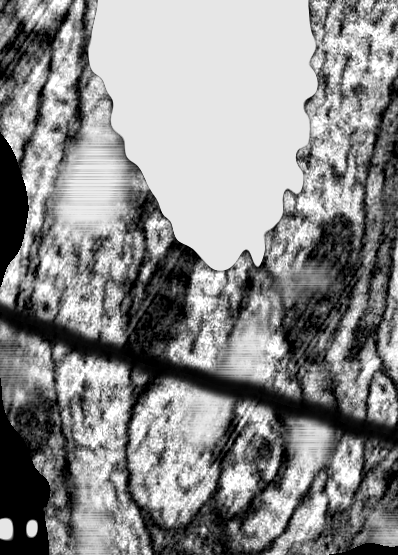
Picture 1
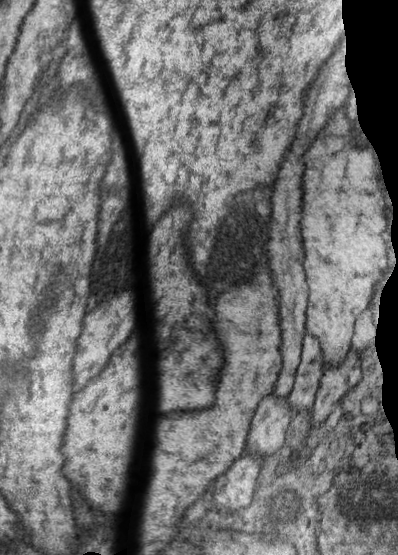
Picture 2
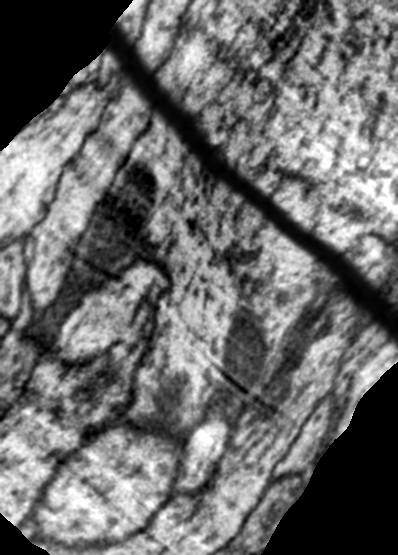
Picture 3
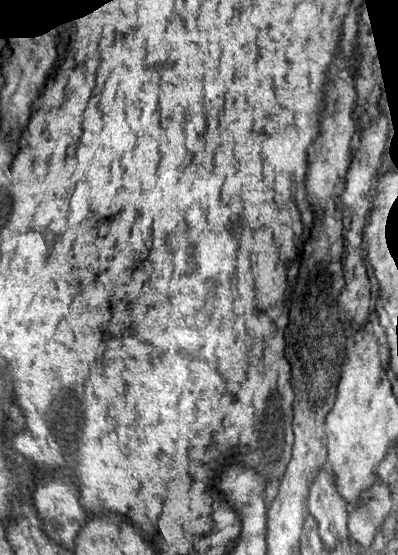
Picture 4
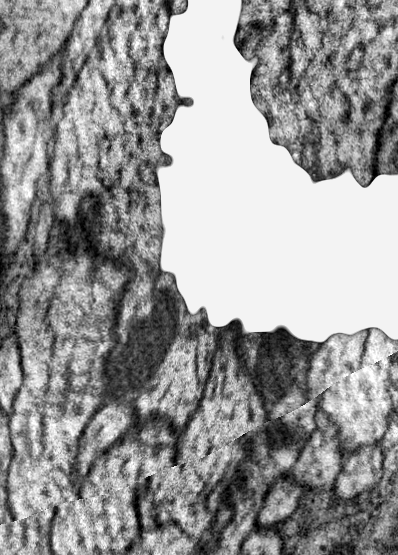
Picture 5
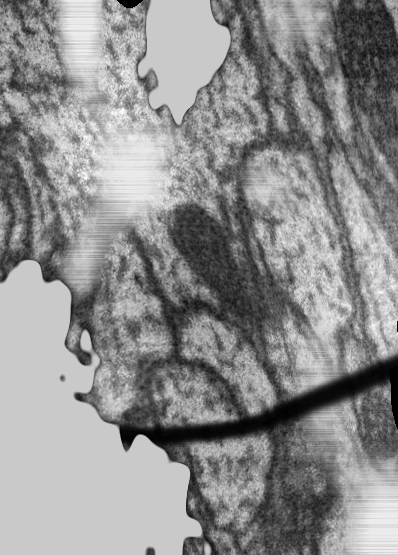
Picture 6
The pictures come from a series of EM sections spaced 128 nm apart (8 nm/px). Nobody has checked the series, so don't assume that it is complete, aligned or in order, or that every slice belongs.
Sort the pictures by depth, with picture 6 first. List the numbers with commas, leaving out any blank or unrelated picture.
6, 2, 1, 5, 3, 4

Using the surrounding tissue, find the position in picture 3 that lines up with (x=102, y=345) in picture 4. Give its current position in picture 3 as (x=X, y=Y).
(x=267, y=265)

